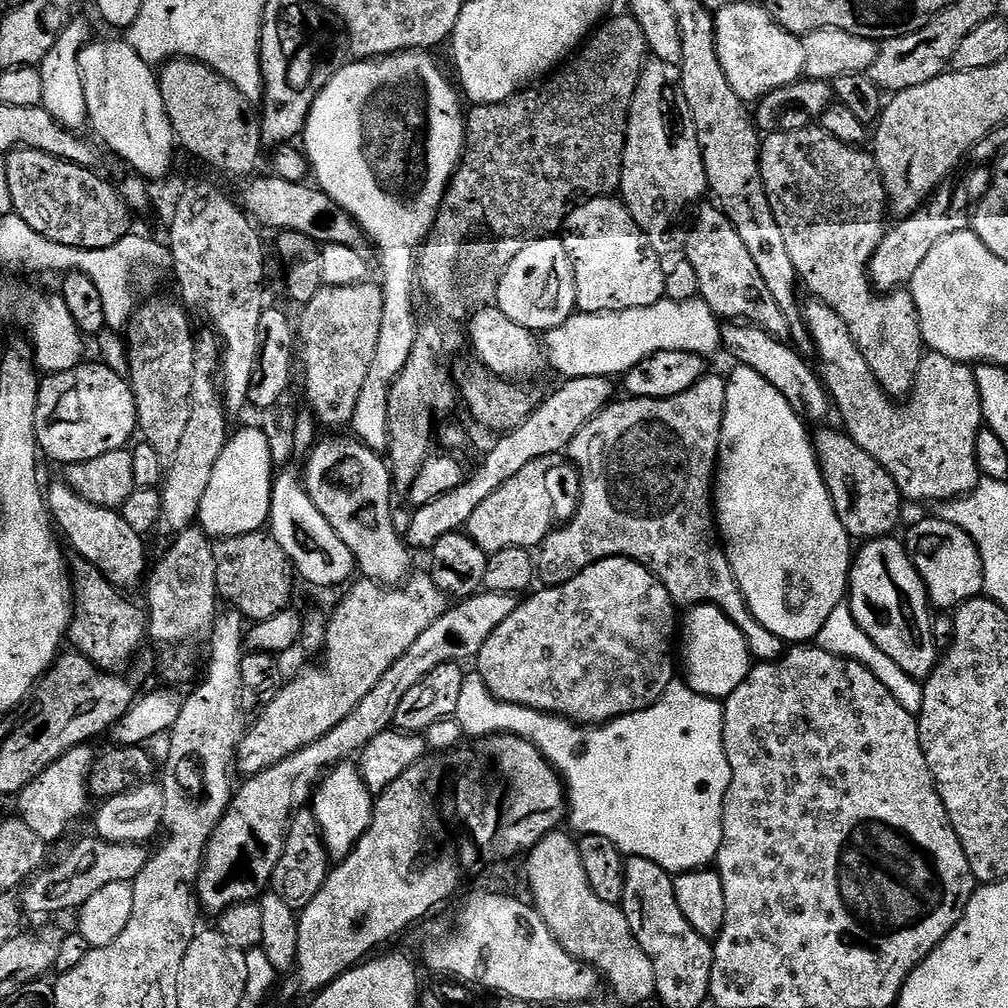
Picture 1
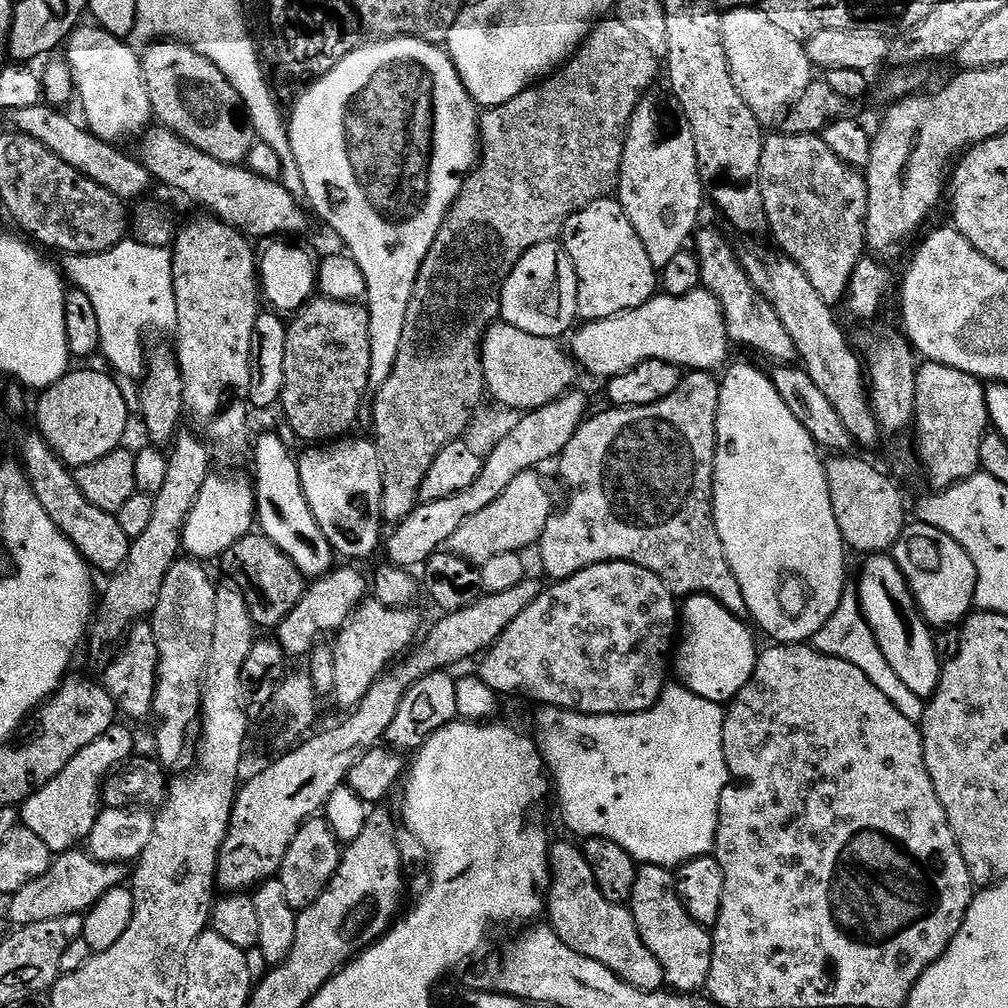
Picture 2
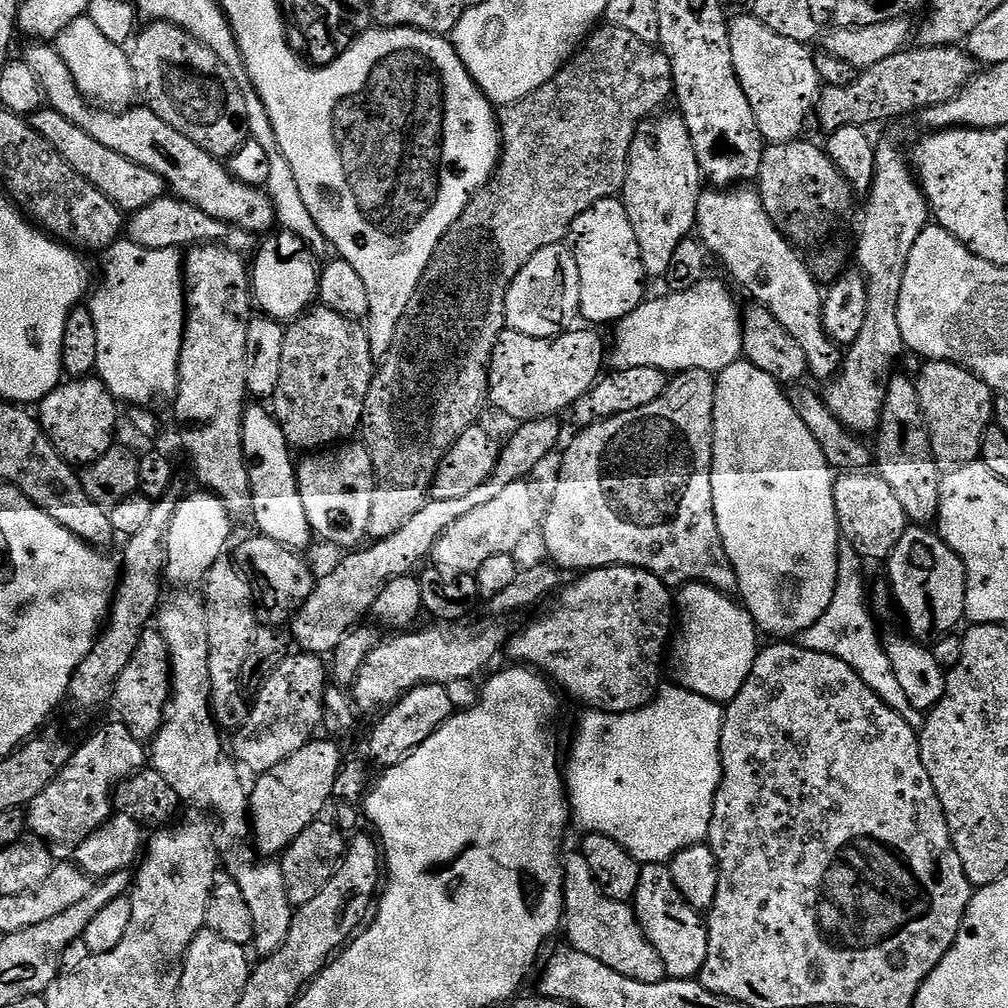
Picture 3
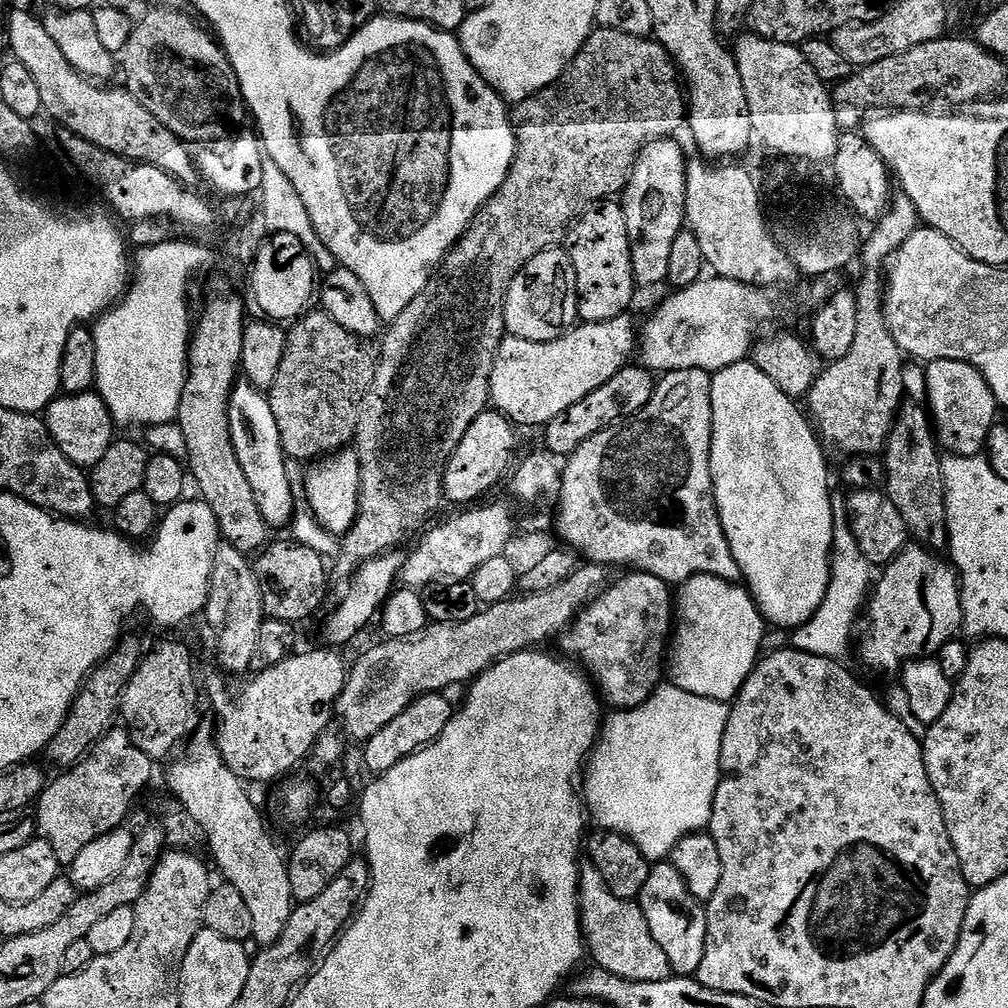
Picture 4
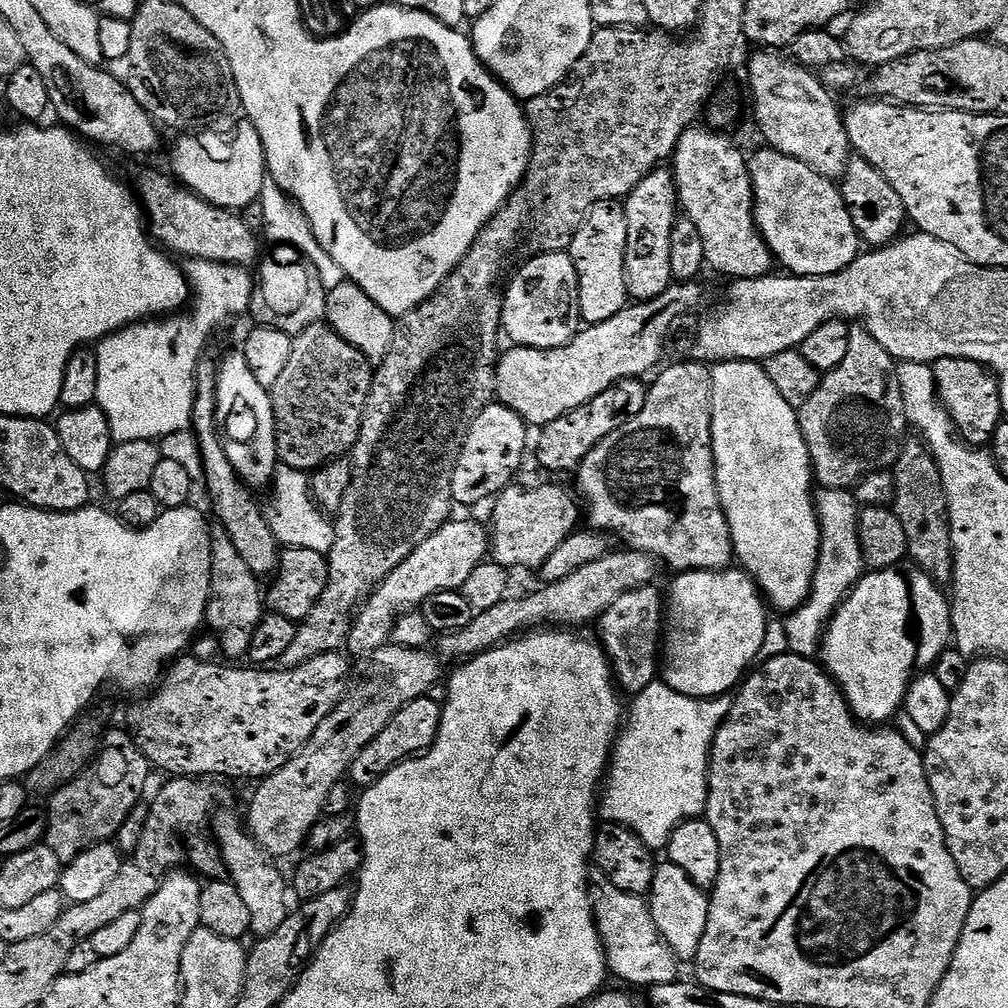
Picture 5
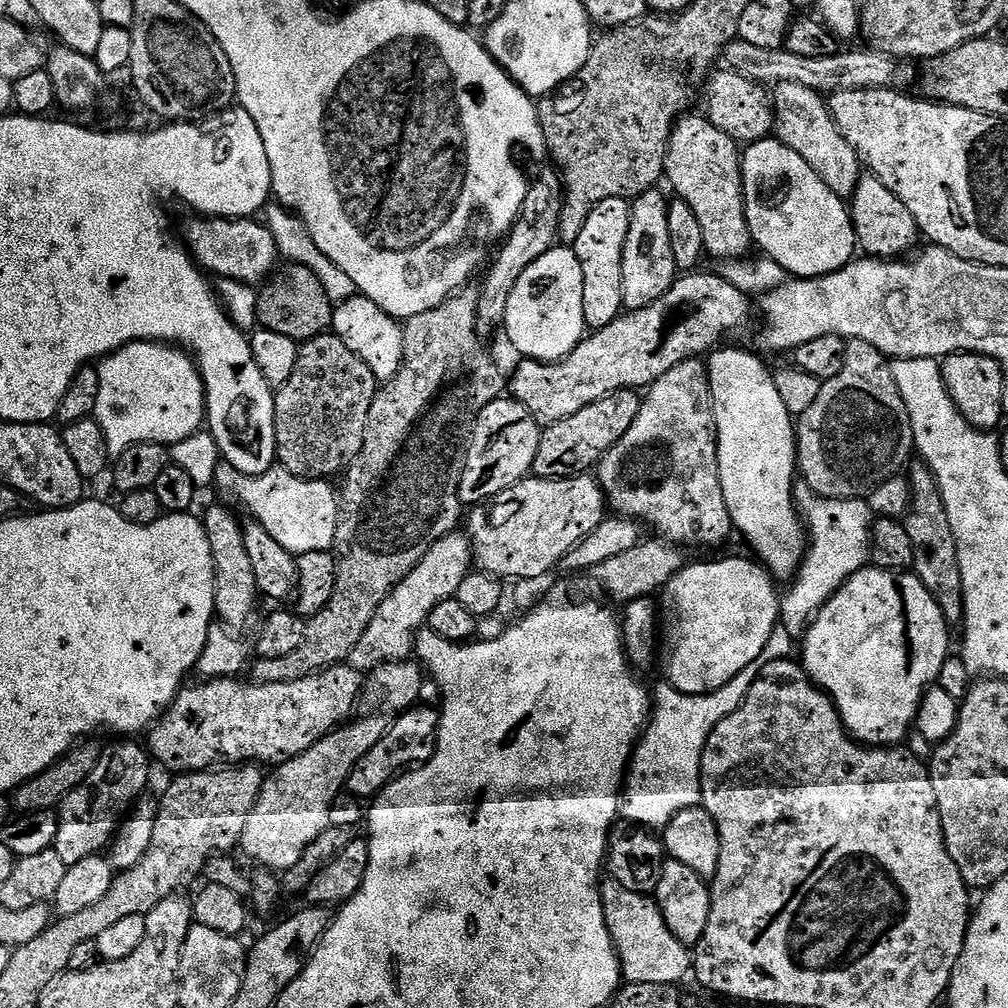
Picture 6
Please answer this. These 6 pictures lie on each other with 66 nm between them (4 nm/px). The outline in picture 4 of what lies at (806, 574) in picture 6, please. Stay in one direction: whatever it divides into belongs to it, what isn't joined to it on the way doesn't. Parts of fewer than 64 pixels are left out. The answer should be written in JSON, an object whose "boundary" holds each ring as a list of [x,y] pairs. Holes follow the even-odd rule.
{"boundary":[[[837,523],[832,539],[832,573],[822,606],[801,628],[791,633],[791,647],[806,654],[818,654],[822,658],[843,661],[848,647],[853,647],[852,631],[856,628],[856,619],[861,619],[865,611],[870,589],[874,584],[874,568],[869,564],[866,554],[858,546],[851,527],[847,523]]]}

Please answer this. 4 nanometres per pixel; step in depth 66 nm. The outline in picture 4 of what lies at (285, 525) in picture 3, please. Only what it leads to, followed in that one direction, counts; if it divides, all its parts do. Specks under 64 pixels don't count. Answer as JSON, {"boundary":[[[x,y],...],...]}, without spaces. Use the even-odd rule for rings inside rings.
{"boundary":[[[237,383],[230,398],[228,417],[234,452],[238,454],[238,462],[250,482],[250,490],[254,490],[254,498],[258,502],[258,510],[262,510],[262,518],[266,518],[273,529],[280,528],[283,524],[284,527],[291,525],[298,508],[298,498],[292,493],[292,483],[288,477],[289,461],[284,455],[278,422],[274,422],[274,410],[267,395],[253,384]]]}

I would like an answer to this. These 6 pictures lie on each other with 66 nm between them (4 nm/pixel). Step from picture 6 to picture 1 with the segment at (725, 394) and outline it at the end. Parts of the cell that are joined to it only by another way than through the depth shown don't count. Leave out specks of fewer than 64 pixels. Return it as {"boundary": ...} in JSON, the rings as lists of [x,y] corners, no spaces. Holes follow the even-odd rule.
{"boundary":[[[743,366],[733,367],[732,376],[727,377],[728,389],[726,390],[726,410],[724,411],[724,421],[720,431],[720,455],[718,457],[718,468],[714,477],[714,515],[718,521],[718,532],[722,537],[722,547],[728,555],[730,570],[738,582],[740,592],[746,598],[754,618],[770,630],[779,640],[787,642],[792,646],[800,646],[805,642],[815,641],[818,630],[826,626],[826,618],[834,614],[834,606],[845,603],[848,591],[848,573],[852,570],[854,559],[854,540],[842,526],[838,514],[832,505],[832,499],[828,493],[828,487],[824,484],[824,479],[820,473],[820,465],[816,462],[816,450],[813,441],[810,439],[810,432],[806,429],[805,421],[801,420],[800,415],[754,370]]]}

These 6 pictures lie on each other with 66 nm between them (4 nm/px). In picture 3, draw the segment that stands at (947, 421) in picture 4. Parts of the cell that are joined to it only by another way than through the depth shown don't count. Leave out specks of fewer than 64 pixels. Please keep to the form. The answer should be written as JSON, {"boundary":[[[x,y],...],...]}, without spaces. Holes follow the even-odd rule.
{"boundary":[[[929,360],[923,366],[915,382],[936,461],[941,466],[977,463],[982,450],[982,434],[986,434],[994,420],[992,387],[960,364]]]}

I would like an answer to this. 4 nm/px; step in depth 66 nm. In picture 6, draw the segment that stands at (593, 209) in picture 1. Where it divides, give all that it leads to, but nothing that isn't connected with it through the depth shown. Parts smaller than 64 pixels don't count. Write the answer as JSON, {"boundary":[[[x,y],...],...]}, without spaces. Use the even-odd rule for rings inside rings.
{"boundary":[[[606,198],[606,202],[598,202],[594,210],[586,218],[582,226],[582,234],[578,234],[574,251],[578,258],[578,266],[582,266],[582,314],[585,325],[589,329],[599,330],[613,324],[622,315],[624,308],[624,291],[622,290],[622,250],[626,246],[626,234],[630,230],[629,201],[622,198]]]}

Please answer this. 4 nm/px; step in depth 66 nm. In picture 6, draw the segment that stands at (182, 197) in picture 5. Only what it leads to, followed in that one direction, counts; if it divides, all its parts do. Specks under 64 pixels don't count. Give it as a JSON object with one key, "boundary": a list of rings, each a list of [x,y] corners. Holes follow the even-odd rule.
{"boundary":[[[222,216],[204,218],[199,222],[200,228],[193,230],[192,237],[186,240],[186,247],[205,273],[213,277],[216,275],[220,280],[233,280],[253,286],[263,285],[268,280],[266,278],[275,270],[276,260],[281,259],[281,254],[266,223],[256,218],[225,220]]]}

